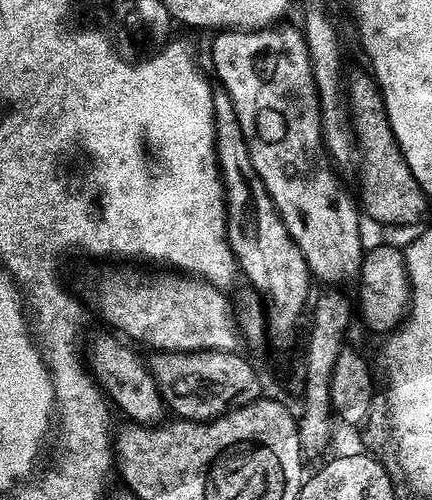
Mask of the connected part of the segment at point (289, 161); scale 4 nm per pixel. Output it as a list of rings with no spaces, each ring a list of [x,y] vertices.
[[[275,23],[267,29],[219,32],[215,36],[218,38],[210,45],[210,61],[214,64],[216,81],[218,76],[217,84],[226,92],[228,99],[232,99],[232,108],[236,111],[242,138],[250,152],[252,167],[278,208],[288,235],[292,235],[296,247],[300,247],[300,255],[304,255],[311,278],[315,282],[323,281],[323,286],[338,287],[349,277],[357,278],[362,267],[364,244],[362,229],[358,226],[360,209],[355,198],[353,201],[338,182],[338,173],[332,168],[322,141],[321,107],[314,89],[312,63],[303,30],[297,24],[286,24]]]

